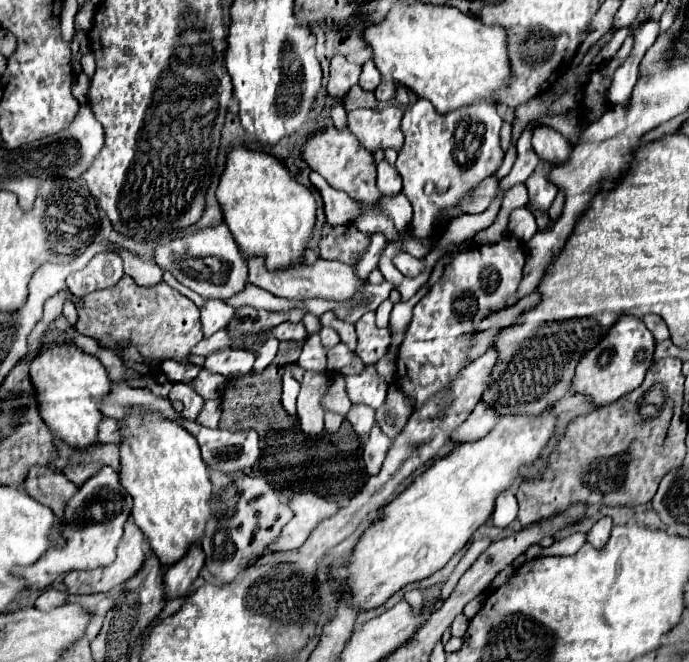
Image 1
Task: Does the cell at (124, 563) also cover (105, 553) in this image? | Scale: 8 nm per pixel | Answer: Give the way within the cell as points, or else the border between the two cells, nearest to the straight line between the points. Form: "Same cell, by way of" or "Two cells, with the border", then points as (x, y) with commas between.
Two cells, with the border (62, 577), (73, 570), (99, 569), (100, 567), (110, 566), (115, 561), (116, 553), (124, 534), (124, 527), (129, 520)

